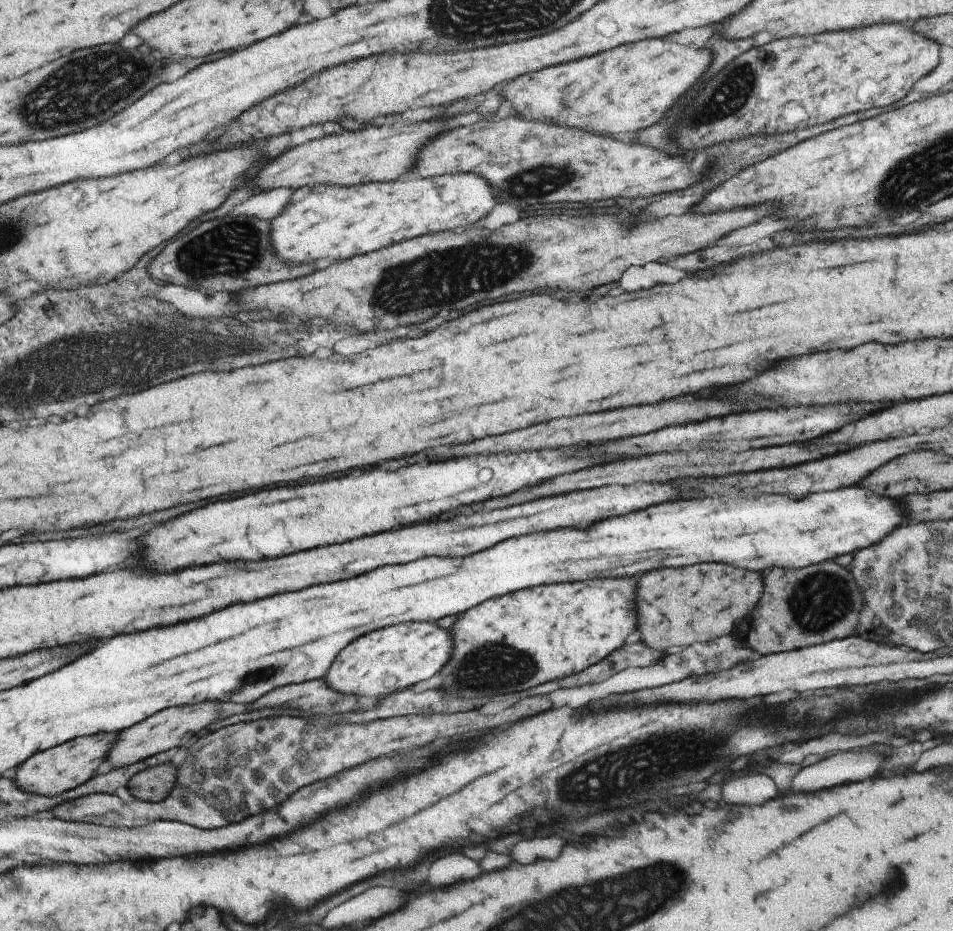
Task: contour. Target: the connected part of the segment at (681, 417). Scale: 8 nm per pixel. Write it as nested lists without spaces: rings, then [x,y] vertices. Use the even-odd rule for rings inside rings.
[[[675,398],[675,400],[665,400],[665,406],[631,406],[615,412],[601,412],[601,414],[589,414],[589,416],[577,416],[577,418],[561,418],[561,420],[551,420],[545,424],[529,426],[525,430],[515,430],[509,434],[501,436],[489,436],[483,440],[475,440],[471,444],[459,444],[459,446],[441,446],[439,450],[427,450],[423,454],[415,454],[413,458],[395,458],[389,462],[377,464],[379,470],[387,468],[397,468],[405,464],[425,464],[429,460],[449,460],[449,458],[461,458],[461,456],[489,456],[489,454],[501,454],[501,452],[531,452],[531,450],[541,450],[541,448],[559,448],[559,446],[585,446],[585,444],[597,444],[601,440],[615,440],[615,438],[625,438],[633,434],[645,434],[651,430],[659,430],[663,426],[675,426],[675,424],[687,424],[711,416],[723,416],[733,412],[737,406],[727,404],[717,398],[703,398],[703,400],[691,400],[691,398]]]

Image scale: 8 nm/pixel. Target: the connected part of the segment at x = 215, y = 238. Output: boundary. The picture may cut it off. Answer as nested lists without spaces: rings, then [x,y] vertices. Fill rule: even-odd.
[[[217,218],[197,224],[193,230],[173,238],[168,245],[150,261],[146,273],[153,280],[171,283],[186,289],[237,290],[257,284],[271,284],[281,280],[291,280],[305,276],[307,266],[285,266],[272,252],[269,244],[269,226],[263,220],[255,218]]]

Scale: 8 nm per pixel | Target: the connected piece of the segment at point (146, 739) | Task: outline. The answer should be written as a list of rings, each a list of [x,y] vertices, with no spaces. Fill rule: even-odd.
[[[199,702],[199,704],[193,704],[193,706],[179,706],[179,708],[161,710],[153,716],[149,716],[147,720],[143,720],[143,722],[131,726],[131,728],[127,728],[125,732],[121,732],[104,760],[115,764],[116,767],[142,761],[144,758],[181,746],[185,740],[193,734],[197,734],[201,728],[214,726],[214,722],[219,719],[221,719],[219,702]]]

